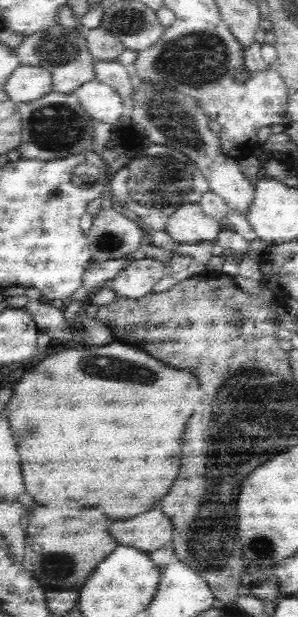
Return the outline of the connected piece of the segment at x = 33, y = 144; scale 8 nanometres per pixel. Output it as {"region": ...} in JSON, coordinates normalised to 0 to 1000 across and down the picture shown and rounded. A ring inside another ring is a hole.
{"region":[[[158,151],[97,167],[57,169],[74,196],[70,232],[54,241],[67,258],[171,261],[292,245],[312,232],[312,191],[245,152]]]}

